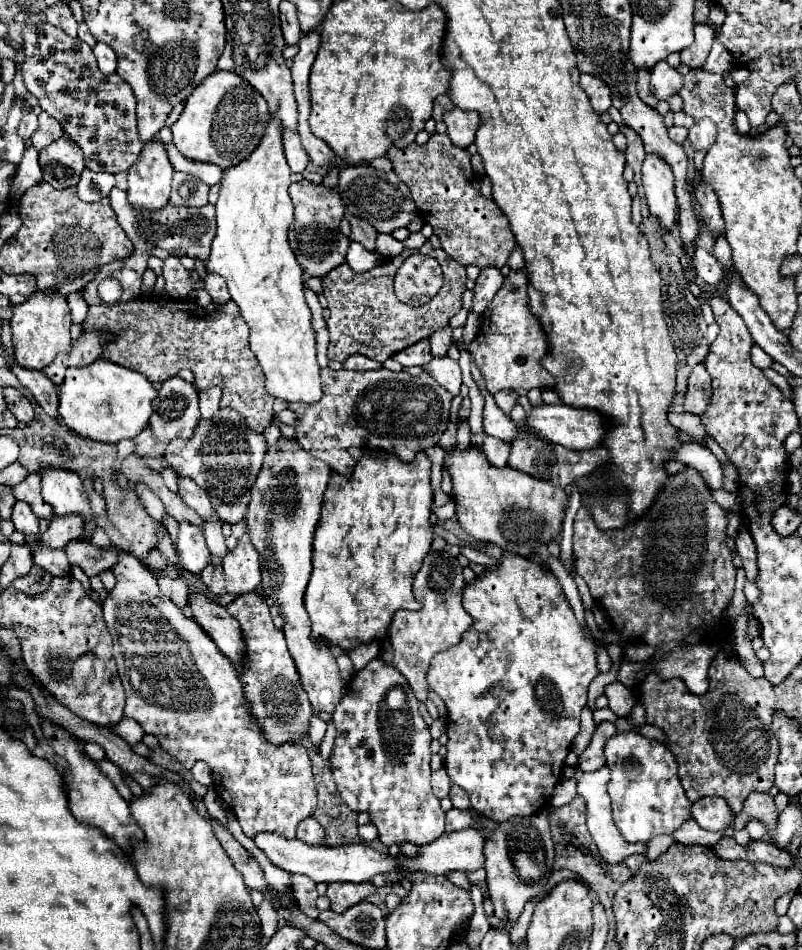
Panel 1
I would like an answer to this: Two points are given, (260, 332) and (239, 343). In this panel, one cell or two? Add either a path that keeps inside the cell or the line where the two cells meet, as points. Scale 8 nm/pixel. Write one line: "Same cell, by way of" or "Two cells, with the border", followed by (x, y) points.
Two cells, with the border (231, 300), (237, 304), (243, 319), (249, 326), (249, 345), (251, 351), (255, 354), (256, 360), (259, 360), (260, 368), (263, 370), (267, 391)

